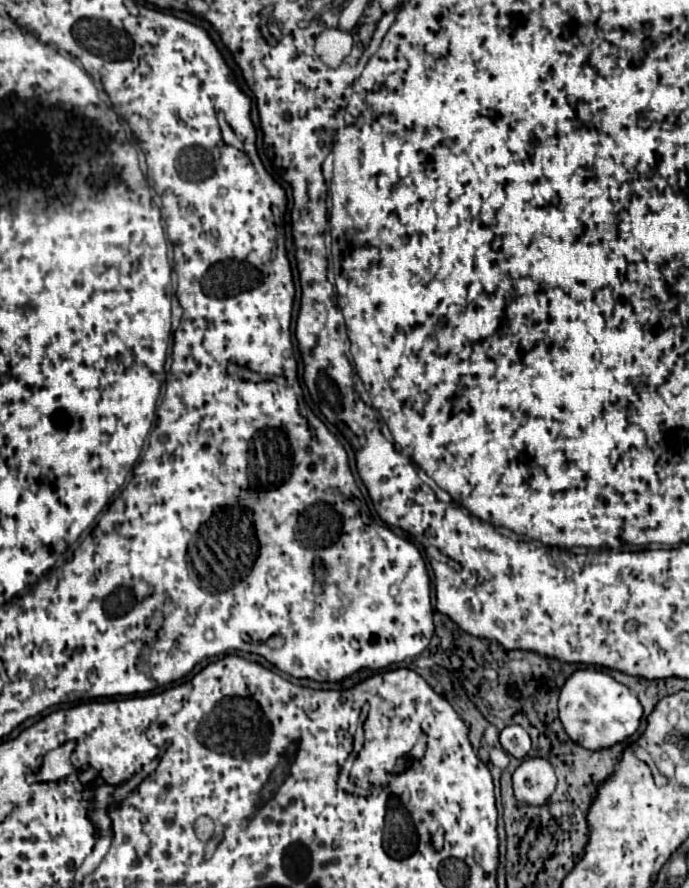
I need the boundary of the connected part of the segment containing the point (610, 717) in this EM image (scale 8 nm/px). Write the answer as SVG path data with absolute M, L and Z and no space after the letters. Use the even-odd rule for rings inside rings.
M594 667L577 670L567 678L559 696L559 712L569 738L589 750L623 742L637 730L643 716L637 696L631 694L625 685L615 682L609 674Z

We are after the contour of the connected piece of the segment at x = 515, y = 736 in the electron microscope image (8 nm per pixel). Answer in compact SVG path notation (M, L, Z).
M505 726L499 734L499 742L503 750L517 760L525 758L527 752L531 750L531 738L521 726Z

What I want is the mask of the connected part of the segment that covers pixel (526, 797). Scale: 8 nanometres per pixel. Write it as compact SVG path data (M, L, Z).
M529 758L513 772L513 788L519 802L543 804L556 786L555 771L545 758Z

